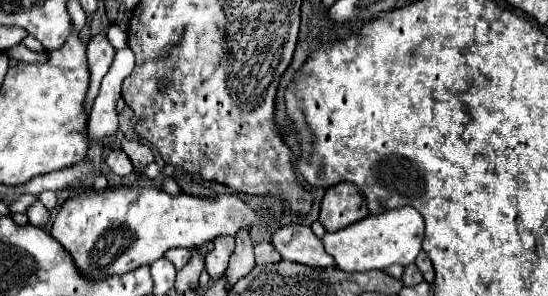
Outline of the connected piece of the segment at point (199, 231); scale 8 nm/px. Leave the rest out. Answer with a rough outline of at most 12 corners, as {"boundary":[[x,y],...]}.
{"boundary":[[78,189],[50,235],[86,279],[268,221],[236,195]]}

